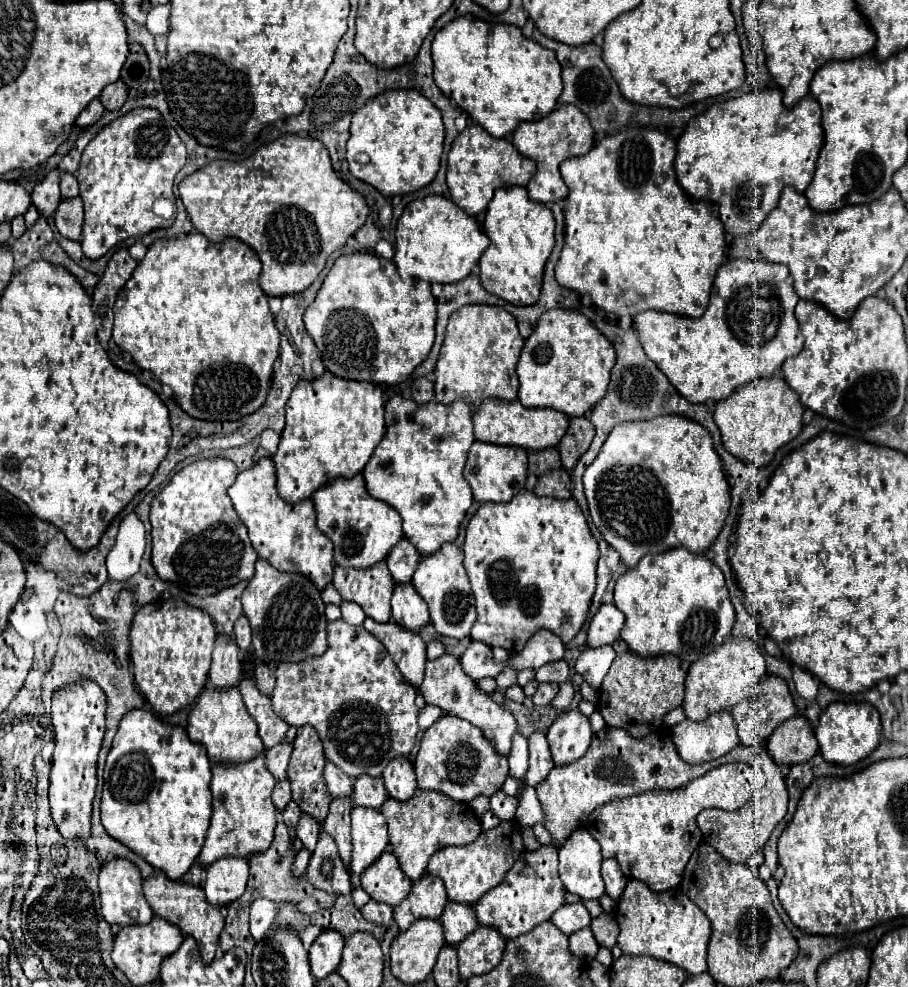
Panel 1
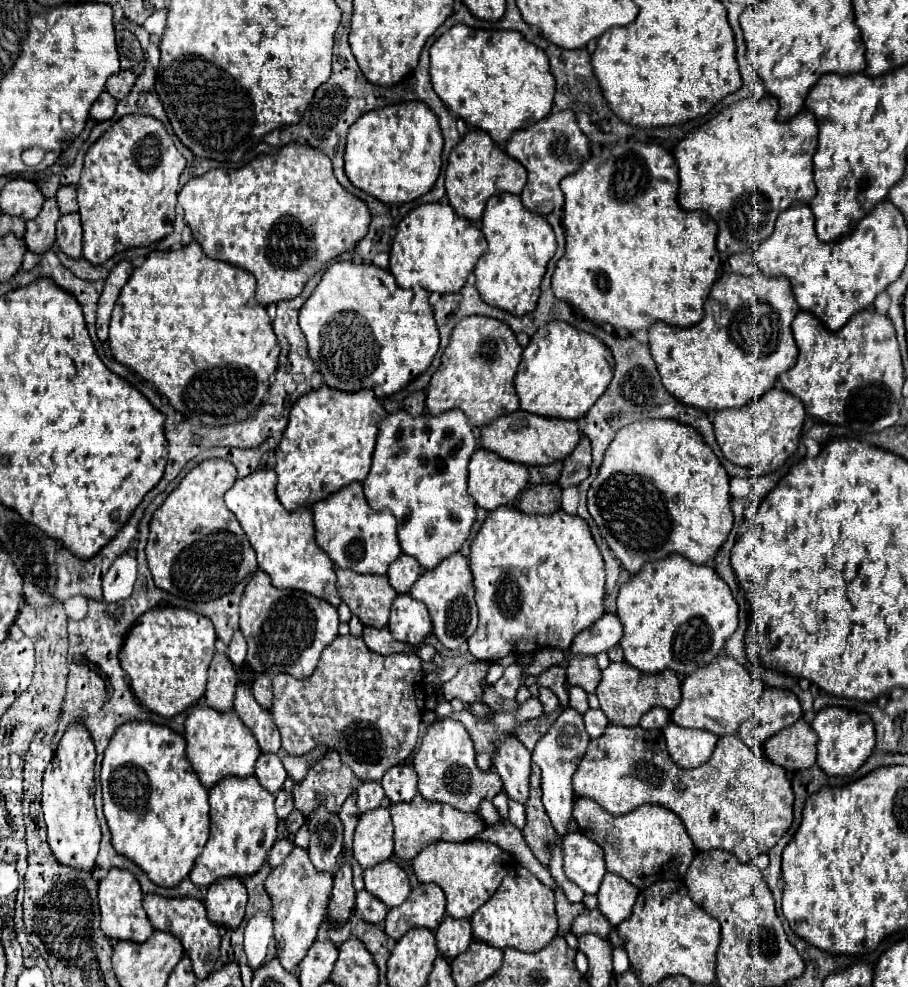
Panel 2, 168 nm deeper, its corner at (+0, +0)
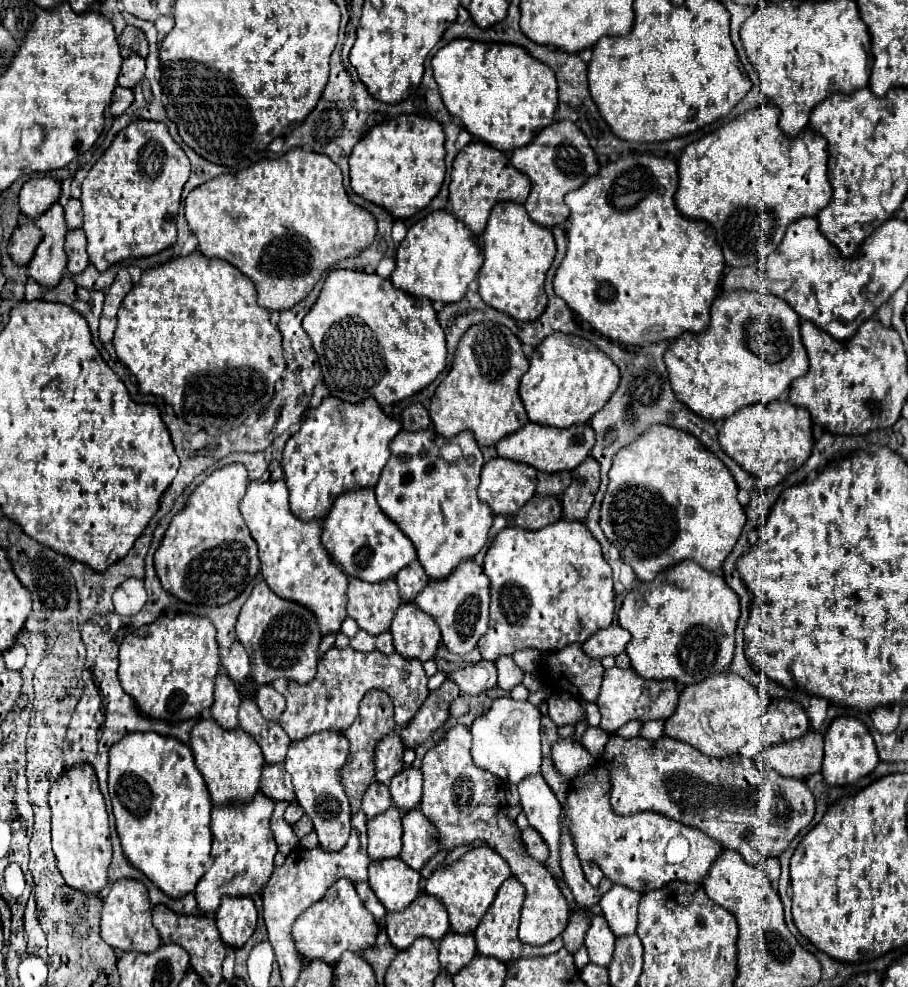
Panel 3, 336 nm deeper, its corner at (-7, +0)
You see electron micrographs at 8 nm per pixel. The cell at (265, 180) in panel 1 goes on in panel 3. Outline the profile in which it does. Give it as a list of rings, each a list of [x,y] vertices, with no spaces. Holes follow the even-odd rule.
[[[291,148],[275,160],[259,160],[237,174],[221,174],[193,188],[185,198],[185,216],[199,240],[199,252],[239,268],[253,280],[259,294],[257,304],[279,312],[299,304],[329,266],[359,254],[377,234],[375,216],[349,200],[339,166],[329,156],[305,152],[303,148]]]

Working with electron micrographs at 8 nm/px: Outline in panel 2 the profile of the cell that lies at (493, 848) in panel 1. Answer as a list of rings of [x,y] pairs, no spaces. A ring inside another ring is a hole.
[[[436,842],[424,848],[412,862],[422,884],[438,884],[446,894],[446,914],[468,920],[498,890],[502,878],[512,868],[512,856],[492,842]]]

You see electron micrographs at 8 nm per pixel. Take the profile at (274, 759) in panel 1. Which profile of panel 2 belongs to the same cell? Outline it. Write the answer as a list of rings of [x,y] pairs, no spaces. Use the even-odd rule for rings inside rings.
[[[260,754],[254,776],[258,778],[260,784],[264,784],[268,792],[276,794],[282,788],[288,774],[284,772],[284,766],[280,764],[280,758],[276,754]]]

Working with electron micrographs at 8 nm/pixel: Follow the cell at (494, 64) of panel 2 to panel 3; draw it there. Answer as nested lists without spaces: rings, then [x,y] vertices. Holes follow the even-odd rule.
[[[467,38],[451,40],[439,48],[431,64],[451,116],[457,116],[467,132],[501,152],[529,144],[539,130],[555,120],[555,72],[517,44],[483,44]]]

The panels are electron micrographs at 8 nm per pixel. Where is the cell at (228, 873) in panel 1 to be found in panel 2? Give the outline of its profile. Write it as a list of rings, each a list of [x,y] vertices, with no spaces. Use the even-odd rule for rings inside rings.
[[[220,880],[220,884],[212,884],[206,894],[206,910],[208,918],[226,928],[238,928],[244,920],[248,894],[242,880]]]

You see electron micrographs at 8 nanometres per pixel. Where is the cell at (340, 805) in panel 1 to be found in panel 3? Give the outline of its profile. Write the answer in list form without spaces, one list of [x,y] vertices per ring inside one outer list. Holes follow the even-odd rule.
[[[337,880],[327,890],[325,898],[321,898],[317,904],[307,908],[307,912],[303,912],[295,920],[291,932],[293,932],[297,950],[305,960],[321,958],[329,964],[335,964],[345,950],[361,952],[363,948],[373,946],[375,936],[379,932],[379,924],[375,922],[371,912],[363,906],[363,902],[355,890],[355,884],[351,880]]]

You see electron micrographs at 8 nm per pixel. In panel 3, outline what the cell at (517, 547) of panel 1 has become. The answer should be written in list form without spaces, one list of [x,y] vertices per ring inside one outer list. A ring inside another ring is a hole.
[[[559,520],[537,532],[523,530],[519,526],[507,526],[493,538],[491,548],[485,554],[483,570],[491,582],[489,630],[477,644],[483,660],[493,662],[503,654],[513,654],[523,648],[555,652],[575,642],[583,644],[593,632],[607,628],[613,620],[615,592],[611,566],[605,562],[601,546],[591,536],[585,522]]]

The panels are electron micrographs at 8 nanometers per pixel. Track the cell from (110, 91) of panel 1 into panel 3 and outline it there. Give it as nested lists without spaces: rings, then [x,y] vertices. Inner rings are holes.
[[[129,56],[123,60],[117,84],[123,88],[135,88],[135,84],[143,78],[145,74],[145,60],[141,56]]]

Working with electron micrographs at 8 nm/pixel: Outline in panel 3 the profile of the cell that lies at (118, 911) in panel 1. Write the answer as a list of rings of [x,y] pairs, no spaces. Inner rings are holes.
[[[117,880],[111,886],[101,912],[101,936],[107,944],[123,952],[153,952],[161,946],[161,938],[151,924],[151,902],[145,884],[139,884],[139,880]]]

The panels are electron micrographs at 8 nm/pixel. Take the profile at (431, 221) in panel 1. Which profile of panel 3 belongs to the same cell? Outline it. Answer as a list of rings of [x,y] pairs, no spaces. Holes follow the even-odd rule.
[[[437,210],[409,228],[405,240],[397,248],[395,262],[397,266],[391,274],[391,282],[399,290],[409,294],[423,294],[431,302],[439,300],[443,304],[451,304],[465,296],[469,284],[477,278],[483,266],[481,236],[475,236],[453,214]]]

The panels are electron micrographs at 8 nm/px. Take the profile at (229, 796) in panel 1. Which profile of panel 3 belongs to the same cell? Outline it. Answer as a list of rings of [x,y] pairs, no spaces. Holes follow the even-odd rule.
[[[259,790],[251,802],[235,802],[213,806],[211,810],[211,830],[213,866],[201,876],[195,896],[201,912],[215,912],[223,896],[253,896],[259,892],[273,872],[273,858],[277,854],[277,844],[269,828],[275,802],[267,800]]]

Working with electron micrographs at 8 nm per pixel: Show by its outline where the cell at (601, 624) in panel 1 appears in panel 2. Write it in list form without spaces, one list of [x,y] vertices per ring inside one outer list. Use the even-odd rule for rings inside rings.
[[[604,614],[596,624],[586,628],[572,642],[572,654],[590,654],[596,656],[600,652],[608,652],[622,638],[622,624],[614,614]]]

